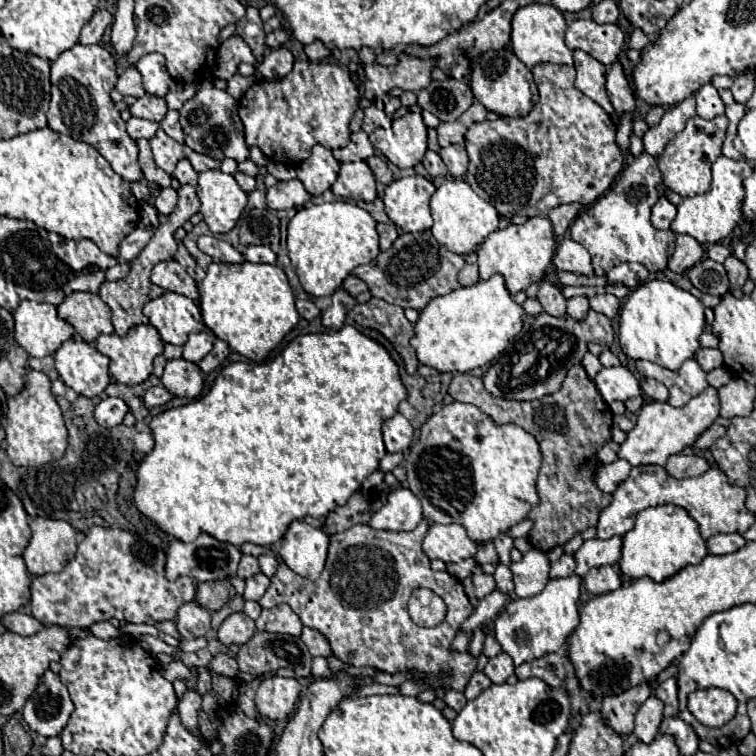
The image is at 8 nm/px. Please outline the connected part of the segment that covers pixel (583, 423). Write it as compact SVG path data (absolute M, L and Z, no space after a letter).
M575 364L567 372L559 392L535 402L509 402L505 398L495 398L485 390L481 376L471 374L455 374L449 384L449 394L457 402L475 404L497 424L513 422L535 436L543 454L537 478L539 504L529 512L529 520L533 520L529 540L535 548L549 552L555 546L565 546L577 532L597 524L599 512L611 502L611 494L601 492L593 484L593 474L597 468L595 464L599 464L597 450L611 440L613 414L581 364Z

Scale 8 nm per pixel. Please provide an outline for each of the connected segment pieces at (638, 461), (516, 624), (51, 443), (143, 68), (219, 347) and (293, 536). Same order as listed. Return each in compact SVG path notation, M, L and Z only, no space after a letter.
M715 388L703 390L683 408L673 408L665 402L649 402L641 408L637 424L631 432L627 432L627 440L621 444L617 456L627 460L631 466L645 466L645 464L665 466L671 454L679 454L683 448L693 446L697 436L703 430L707 430L717 416L719 416L719 400Z
M575 574L567 578L549 580L545 590L539 592L537 596L511 600L503 608L503 612L493 622L493 636L501 644L503 652L507 652L513 658L515 666L541 658L549 652L557 652L565 644L567 636L579 624L579 612L577 612L579 586L581 578Z
M29 370L23 390L7 400L9 424L7 424L7 454L15 466L41 466L59 460L67 448L67 428L55 396L51 394L51 382L43 372Z
M145 54L137 60L135 68L143 76L143 86L149 94L165 96L171 90L173 78L165 70L165 58L161 54Z
M215 338L213 350L211 350L197 366L199 366L205 374L209 374L211 370L219 368L219 366L227 360L227 356L229 356L229 346L227 346L227 342L223 342L221 338Z
M295 520L291 522L287 534L281 540L279 556L295 574L317 580L325 566L327 546L327 534L309 526L303 520Z

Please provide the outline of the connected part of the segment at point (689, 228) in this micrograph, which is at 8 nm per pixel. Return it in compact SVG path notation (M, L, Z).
M719 156L711 168L713 168L713 188L703 196L683 198L683 202L677 206L677 218L671 224L671 230L675 234L689 234L699 244L721 242L741 222L743 200L745 200L743 180L753 174L753 168L747 162L735 162L725 156Z

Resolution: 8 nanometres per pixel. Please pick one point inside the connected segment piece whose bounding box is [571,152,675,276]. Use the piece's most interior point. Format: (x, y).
(616, 229)

